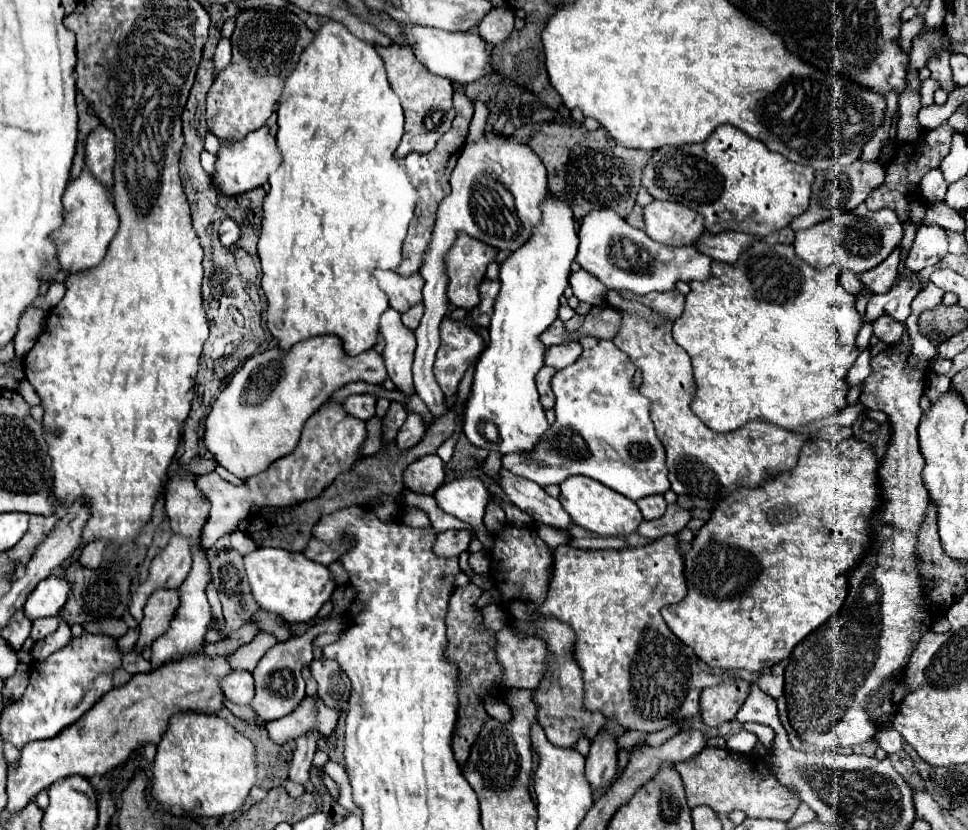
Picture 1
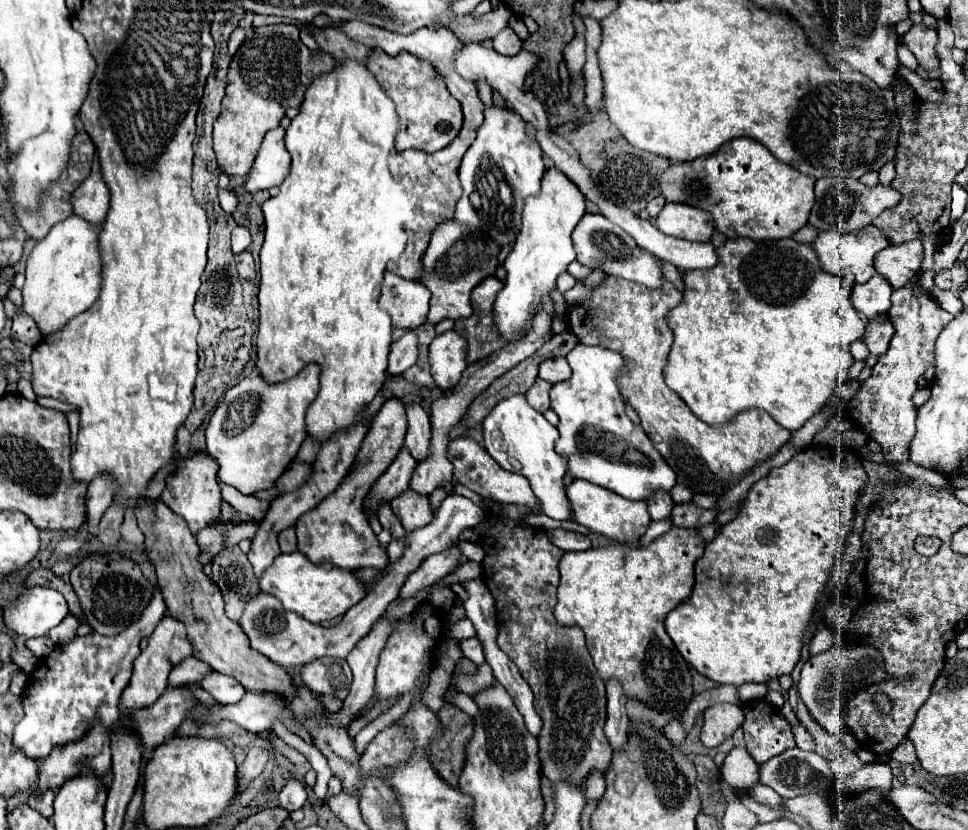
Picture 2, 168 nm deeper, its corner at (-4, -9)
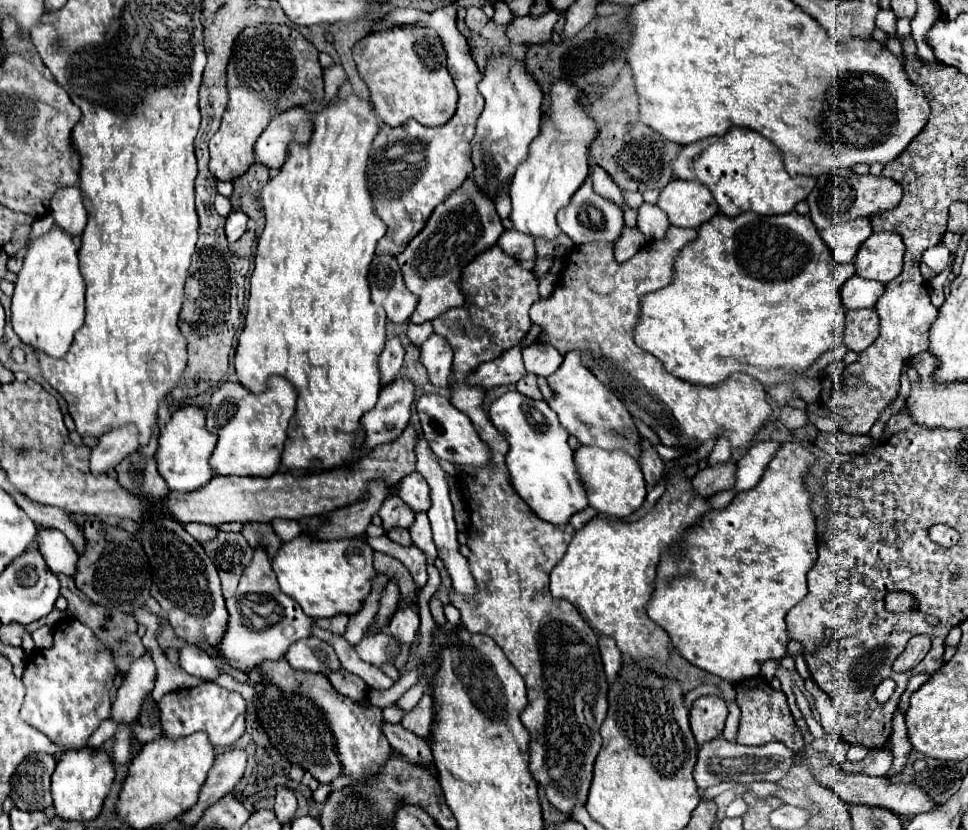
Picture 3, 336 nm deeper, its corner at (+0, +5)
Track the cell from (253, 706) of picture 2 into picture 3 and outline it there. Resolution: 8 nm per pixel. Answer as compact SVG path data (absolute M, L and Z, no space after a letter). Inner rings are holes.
M200 683L192 689L178 689L172 693L166 693L160 703L160 723L162 731L170 739L186 737L194 731L208 733L212 745L230 747L240 739L240 735L246 731L246 701L240 693L228 691L224 687L218 687L216 683Z

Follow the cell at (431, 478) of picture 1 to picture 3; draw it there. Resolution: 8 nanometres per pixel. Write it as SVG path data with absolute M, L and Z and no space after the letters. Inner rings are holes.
M392 493L386 497L378 515L384 521L382 523L384 529L390 529L390 527L410 527L414 523L416 513L396 493Z

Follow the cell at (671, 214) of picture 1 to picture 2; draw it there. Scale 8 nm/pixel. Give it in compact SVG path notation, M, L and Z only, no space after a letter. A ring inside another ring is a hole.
M666 203L656 217L656 227L666 235L690 241L710 241L714 233L712 215L708 215L708 211L680 203Z

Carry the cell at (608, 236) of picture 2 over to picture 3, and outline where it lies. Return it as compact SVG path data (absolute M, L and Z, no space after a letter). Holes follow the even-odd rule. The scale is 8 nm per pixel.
M584 181L584 185L574 193L568 209L562 209L558 213L558 225L560 229L576 243L576 245L584 245L584 243L614 243L624 227L624 215L620 209L616 209L610 201L604 201L602 197L596 197L594 189L592 189L592 181Z

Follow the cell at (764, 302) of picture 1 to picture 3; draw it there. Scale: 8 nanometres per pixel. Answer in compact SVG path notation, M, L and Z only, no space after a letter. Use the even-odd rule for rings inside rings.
M792 211L792 213L786 213L786 215L772 215L772 217L762 217L762 215L756 215L756 213L744 213L744 215L738 215L738 217L730 219L722 213L718 213L716 217L712 217L710 221L706 221L698 229L698 239L692 241L692 245L686 245L680 251L680 257L676 257L674 281L664 289L658 289L654 293L644 295L642 317L640 317L640 323L636 325L634 339L636 339L636 345L640 345L644 351L658 357L668 373L672 373L674 377L680 377L682 381L688 381L692 385L712 387L712 385L724 383L734 373L746 373L746 375L758 379L764 385L764 391L774 401L778 401L780 405L786 405L794 397L804 399L809 405L818 401L822 387L820 387L819 379L806 377L804 373L816 363L816 359L820 355L828 353L830 349L834 349L836 345L842 343L844 323L846 323L846 307L842 303L842 285L855 273L856 268L853 263L842 264L838 261L832 261L832 253L828 253L828 245L824 245L824 241L820 239L820 235L818 235L816 227L812 225L810 217L802 217L796 211Z

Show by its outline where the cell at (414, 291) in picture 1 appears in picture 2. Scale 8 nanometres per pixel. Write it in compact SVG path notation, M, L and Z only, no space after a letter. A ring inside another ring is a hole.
M390 271L384 273L378 305L390 313L394 327L410 331L424 325L428 315L428 301L430 291L424 285L402 279Z

